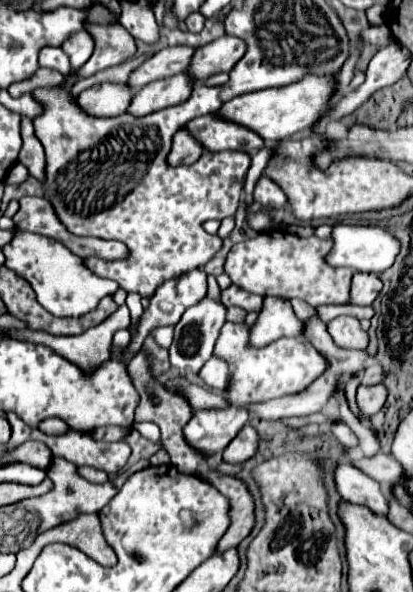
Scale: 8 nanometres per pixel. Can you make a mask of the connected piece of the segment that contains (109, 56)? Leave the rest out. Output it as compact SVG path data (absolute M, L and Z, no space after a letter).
M84 22L86 32L94 38L94 54L78 70L80 76L92 76L110 66L118 66L136 54L136 44L130 32L120 24L94 24Z

